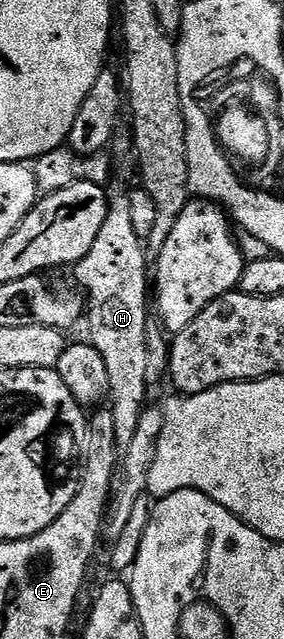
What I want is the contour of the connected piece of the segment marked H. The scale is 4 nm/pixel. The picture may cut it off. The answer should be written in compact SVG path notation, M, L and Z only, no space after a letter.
M112 199L107 209L105 226L101 226L101 234L93 241L89 254L81 258L74 265L75 280L84 288L85 293L85 325L91 331L89 343L95 347L98 354L105 360L106 373L109 374L109 411L113 440L120 449L126 450L137 434L141 414L148 407L147 391L149 385L145 374L147 372L147 304L149 308L149 264L147 268L148 249L145 247L144 237L137 234L133 228L133 214L131 213L130 199Z

